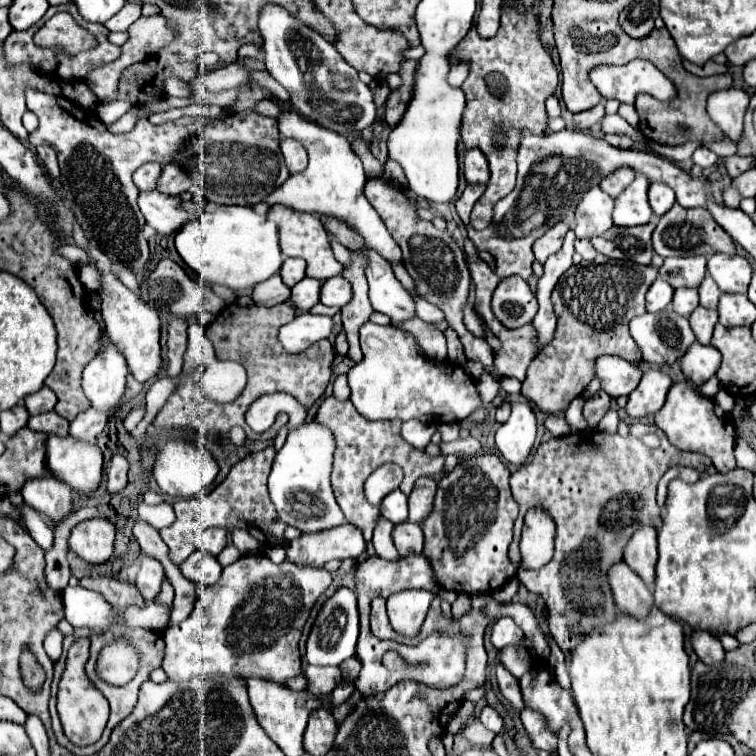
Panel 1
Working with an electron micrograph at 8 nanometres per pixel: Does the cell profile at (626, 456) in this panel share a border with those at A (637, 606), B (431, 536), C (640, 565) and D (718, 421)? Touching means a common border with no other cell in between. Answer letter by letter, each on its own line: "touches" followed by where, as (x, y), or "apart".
A: touches (608, 584)
B: touches (515, 518)
C: touches (635, 531)
D: touches (699, 453)

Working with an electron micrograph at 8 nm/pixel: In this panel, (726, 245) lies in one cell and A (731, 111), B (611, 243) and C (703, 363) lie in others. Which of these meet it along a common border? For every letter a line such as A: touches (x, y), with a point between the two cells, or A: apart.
A: apart
B: touches (651, 235)
C: apart

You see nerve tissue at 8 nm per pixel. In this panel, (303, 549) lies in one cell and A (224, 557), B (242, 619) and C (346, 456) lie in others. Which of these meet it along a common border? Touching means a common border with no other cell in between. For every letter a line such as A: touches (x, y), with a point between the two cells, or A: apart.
A: apart
B: touches (303, 565)
C: touches (359, 529)

